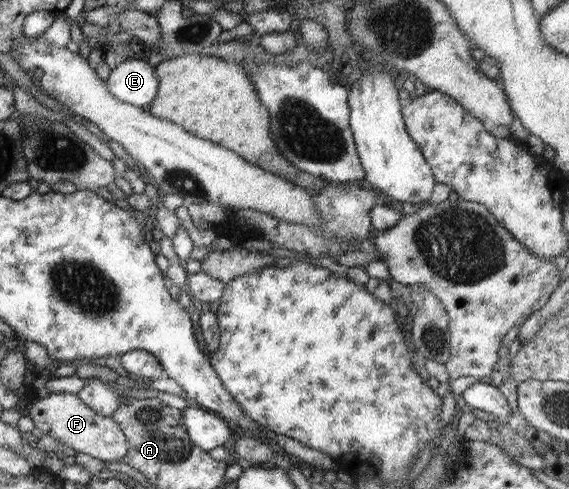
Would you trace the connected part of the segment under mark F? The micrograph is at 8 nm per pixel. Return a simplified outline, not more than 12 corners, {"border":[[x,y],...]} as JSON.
{"border":[[50,393],[28,417],[43,434],[108,462],[129,444],[76,393]]}

